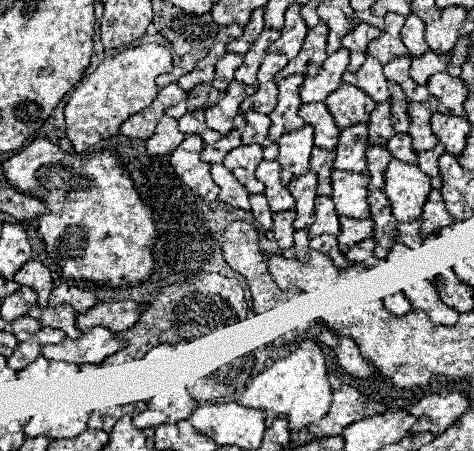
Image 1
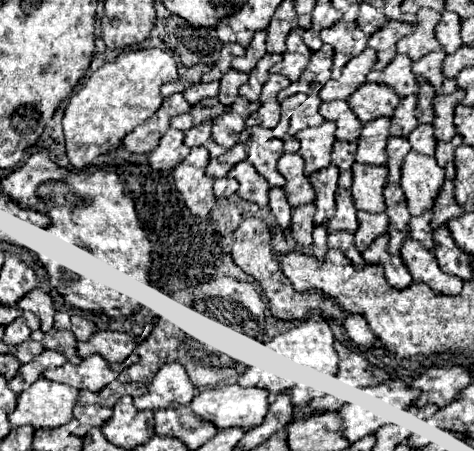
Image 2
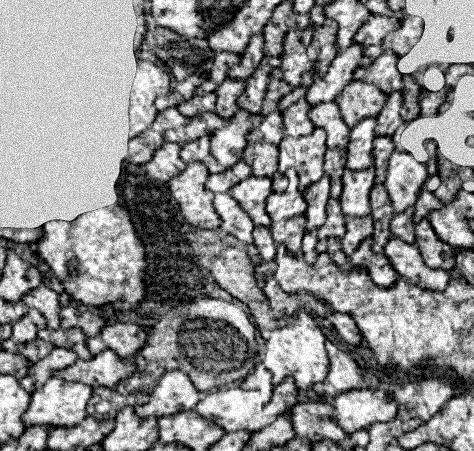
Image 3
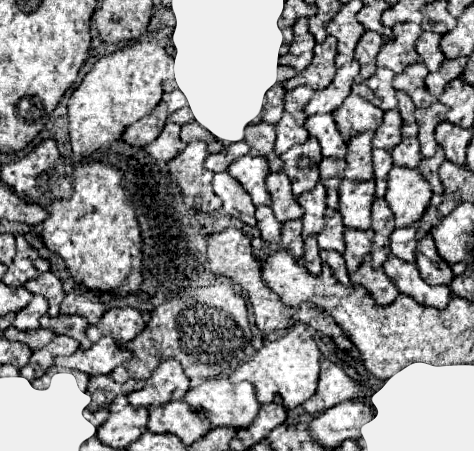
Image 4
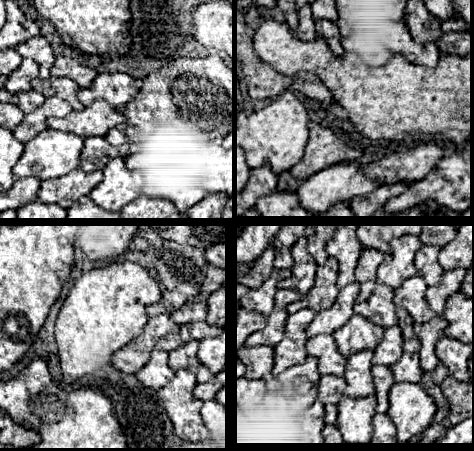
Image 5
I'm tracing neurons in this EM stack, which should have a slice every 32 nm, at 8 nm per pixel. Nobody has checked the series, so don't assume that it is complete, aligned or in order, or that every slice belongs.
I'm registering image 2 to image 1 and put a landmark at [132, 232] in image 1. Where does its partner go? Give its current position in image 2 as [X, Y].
[132, 252]

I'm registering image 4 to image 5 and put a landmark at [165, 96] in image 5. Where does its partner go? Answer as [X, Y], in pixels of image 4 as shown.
[171, 328]

